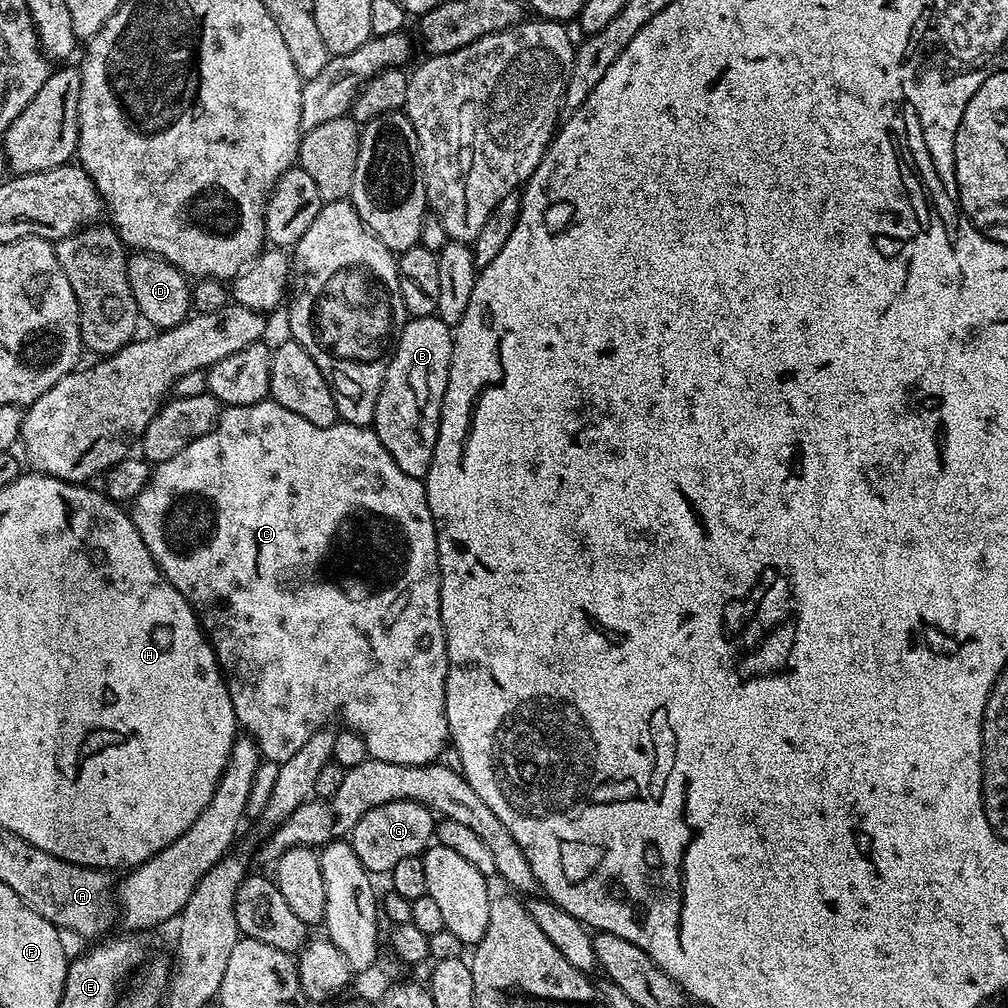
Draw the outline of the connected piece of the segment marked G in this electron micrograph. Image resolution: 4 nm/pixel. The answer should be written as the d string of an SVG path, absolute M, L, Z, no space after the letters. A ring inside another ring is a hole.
M395 800L374 806L374 810L366 810L366 814L358 818L358 826L354 826L350 837L354 854L358 854L358 862L362 862L369 874L391 873L392 868L402 862L402 858L420 856L433 843L438 824L432 819L432 809L414 800Z

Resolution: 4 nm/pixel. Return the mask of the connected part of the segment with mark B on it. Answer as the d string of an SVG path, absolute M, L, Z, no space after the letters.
M413 316L405 324L400 339L396 341L396 350L382 382L382 390L378 394L378 402L374 410L371 427L382 446L398 462L402 474L410 474L410 478L423 480L430 470L430 462L434 458L434 446L438 442L438 426L440 411L446 394L448 371L452 361L453 329L442 322L439 316Z

